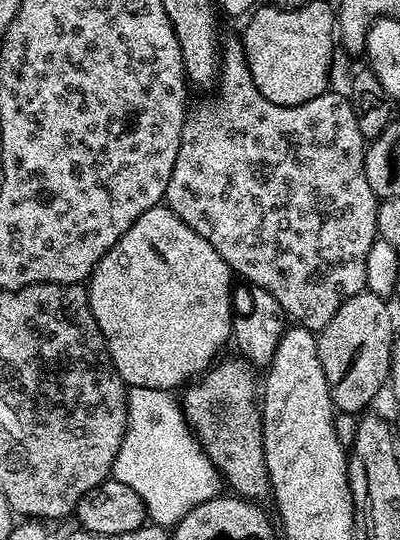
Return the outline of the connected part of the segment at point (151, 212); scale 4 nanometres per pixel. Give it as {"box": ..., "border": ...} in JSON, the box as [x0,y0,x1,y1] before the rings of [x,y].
{"box":[87,205,235,392],"border":[[[158,205],[147,209],[147,213],[143,213],[143,217],[139,217],[139,221],[135,221],[135,225],[131,225],[131,229],[127,229],[127,233],[123,233],[123,237],[119,237],[119,241],[115,241],[112,249],[93,266],[93,271],[87,280],[87,290],[91,313],[99,325],[99,333],[103,333],[107,353],[111,353],[111,361],[115,365],[119,377],[125,382],[126,388],[142,387],[143,389],[172,392],[173,387],[184,388],[186,384],[204,375],[213,366],[215,360],[222,354],[220,351],[224,349],[225,342],[227,344],[230,342],[233,333],[235,318],[233,279],[235,280],[234,272],[230,271],[227,261],[223,261],[223,257],[219,257],[215,245],[203,241],[203,237],[199,237],[195,233],[195,229],[188,227],[168,205]]]}

